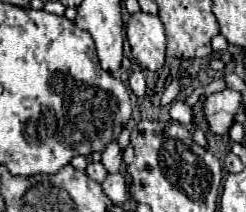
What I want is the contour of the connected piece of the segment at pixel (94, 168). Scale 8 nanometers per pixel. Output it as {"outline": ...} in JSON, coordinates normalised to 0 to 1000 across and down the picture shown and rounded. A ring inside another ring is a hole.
{"outline":[[[362,764],[362,774],[354,774],[346,821],[354,821],[370,849],[386,849],[386,858],[419,858],[419,849],[435,840],[427,783],[419,783],[411,764]]]}

